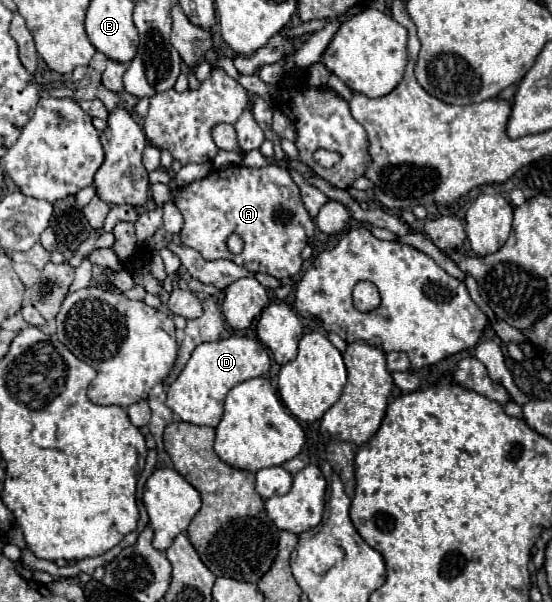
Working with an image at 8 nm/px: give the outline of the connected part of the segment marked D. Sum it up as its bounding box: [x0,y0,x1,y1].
[166,337,270,427]

